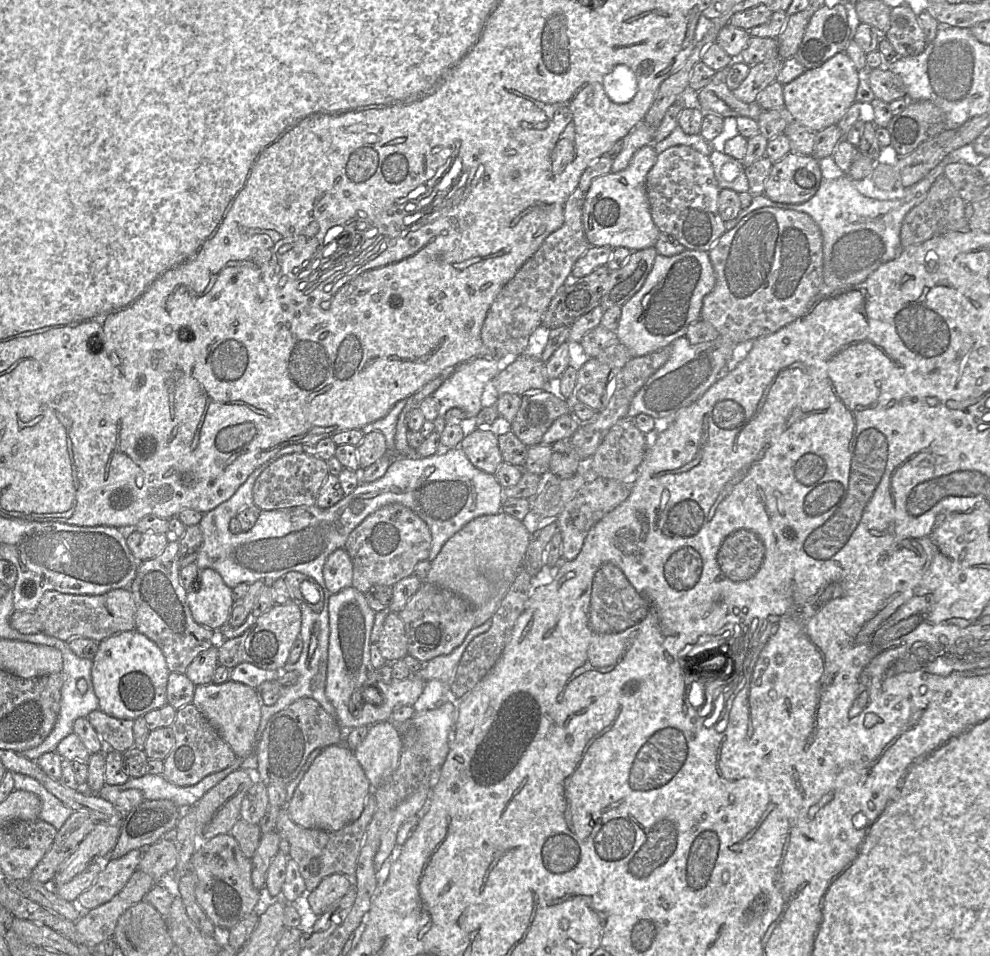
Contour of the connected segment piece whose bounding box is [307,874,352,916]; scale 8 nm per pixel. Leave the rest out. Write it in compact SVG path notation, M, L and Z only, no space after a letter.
M331 874L308 894L307 900L315 915L323 915L332 904L342 898L352 887L352 879L344 874Z

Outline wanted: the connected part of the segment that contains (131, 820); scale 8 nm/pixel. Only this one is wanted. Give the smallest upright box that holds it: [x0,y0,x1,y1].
[109,799,184,858]

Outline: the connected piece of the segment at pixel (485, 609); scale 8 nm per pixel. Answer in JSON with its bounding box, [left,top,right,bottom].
[423,511,530,627]

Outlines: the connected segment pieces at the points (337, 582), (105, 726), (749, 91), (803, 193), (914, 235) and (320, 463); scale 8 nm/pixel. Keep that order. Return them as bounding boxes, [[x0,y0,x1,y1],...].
[[323,547,353,594],[87,708,134,753],[733,58,783,103],[763,153,823,204],[900,175,971,249],[253,453,329,510]]

